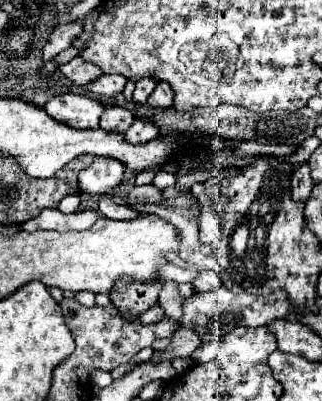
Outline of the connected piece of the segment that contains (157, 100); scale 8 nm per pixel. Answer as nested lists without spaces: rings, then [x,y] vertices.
[[[159,82],[151,96],[147,98],[147,104],[151,106],[171,106],[173,104],[173,90],[167,86],[167,82]]]

